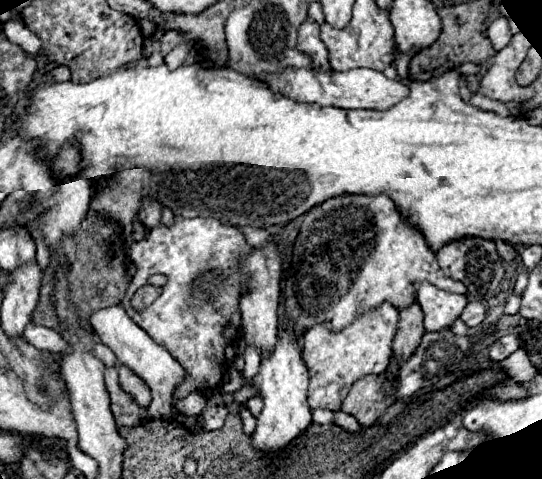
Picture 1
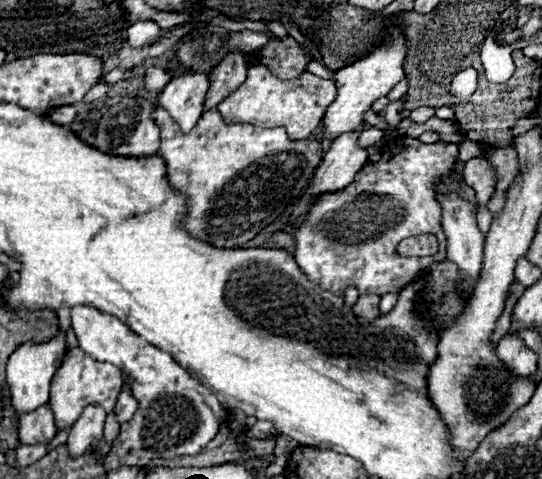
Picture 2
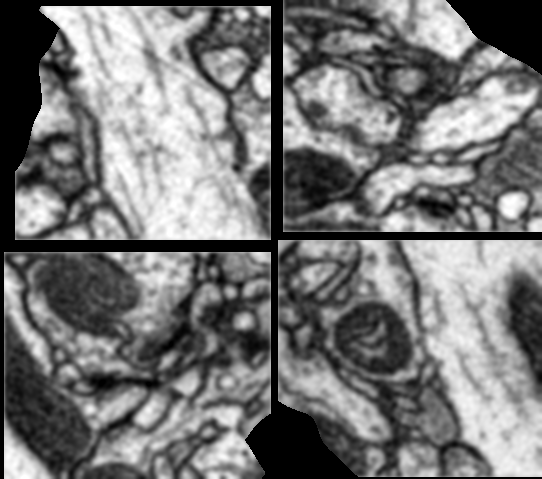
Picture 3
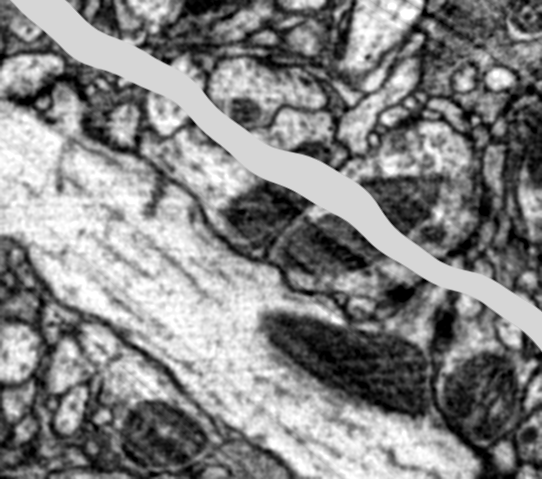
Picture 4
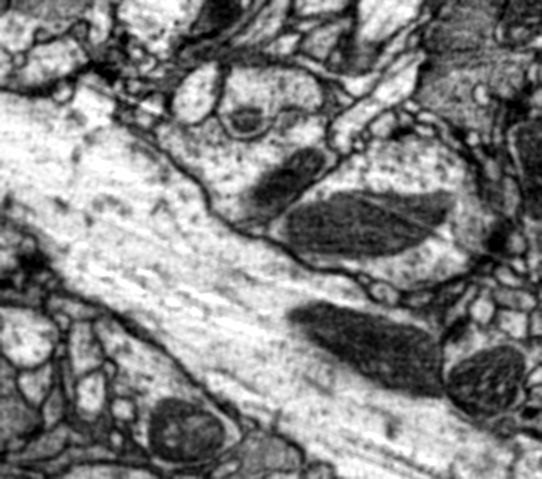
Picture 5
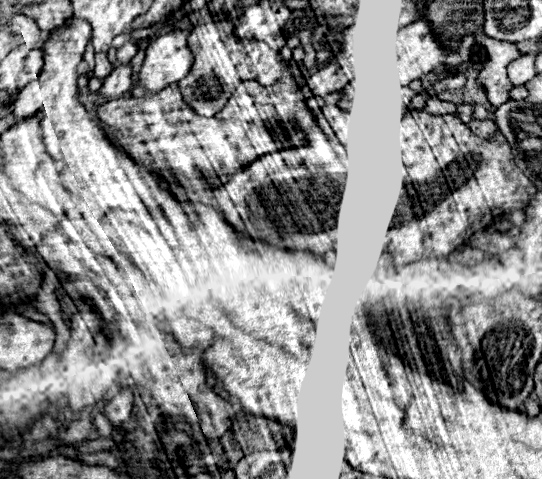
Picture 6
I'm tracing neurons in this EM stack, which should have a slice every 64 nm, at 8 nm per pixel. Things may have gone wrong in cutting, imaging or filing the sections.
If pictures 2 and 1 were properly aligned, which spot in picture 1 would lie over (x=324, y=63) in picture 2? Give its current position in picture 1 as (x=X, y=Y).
(x=328, y=424)

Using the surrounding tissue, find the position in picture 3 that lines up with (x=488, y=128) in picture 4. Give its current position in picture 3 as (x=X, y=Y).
(x=224, y=282)

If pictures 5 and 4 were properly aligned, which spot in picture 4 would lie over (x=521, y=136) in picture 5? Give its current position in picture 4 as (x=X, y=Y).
(x=526, y=113)

